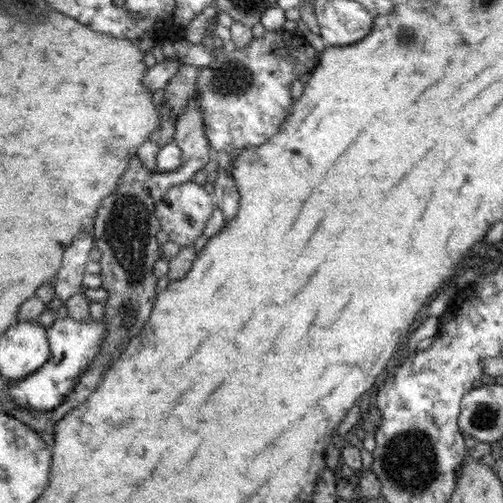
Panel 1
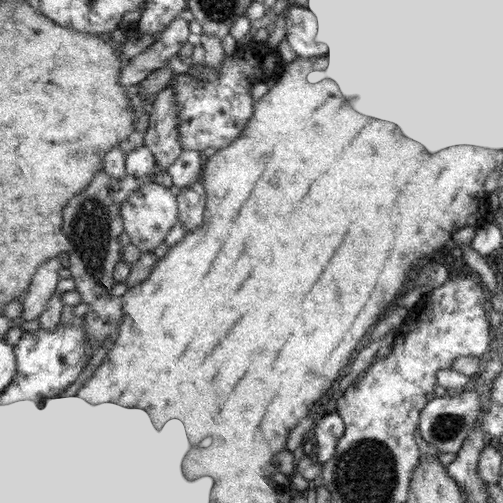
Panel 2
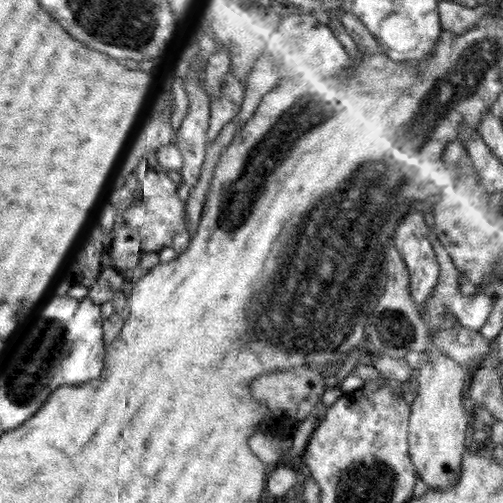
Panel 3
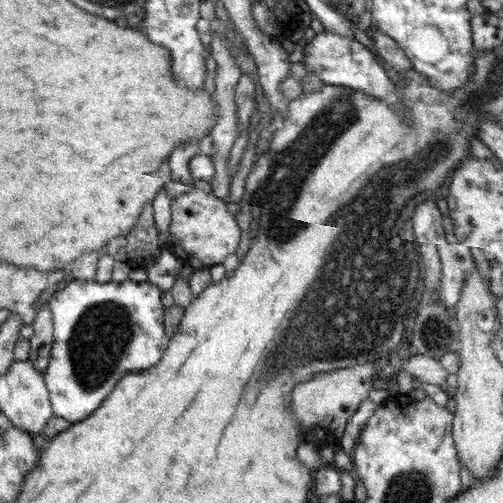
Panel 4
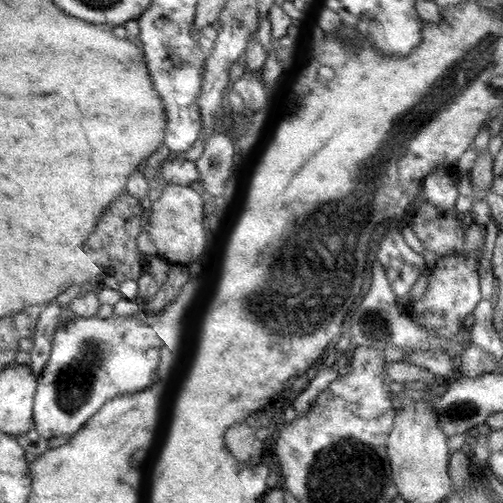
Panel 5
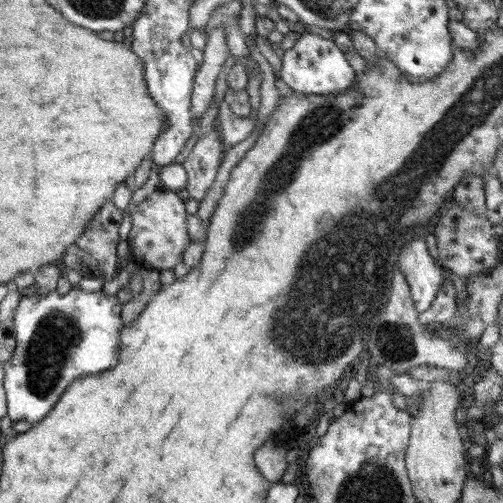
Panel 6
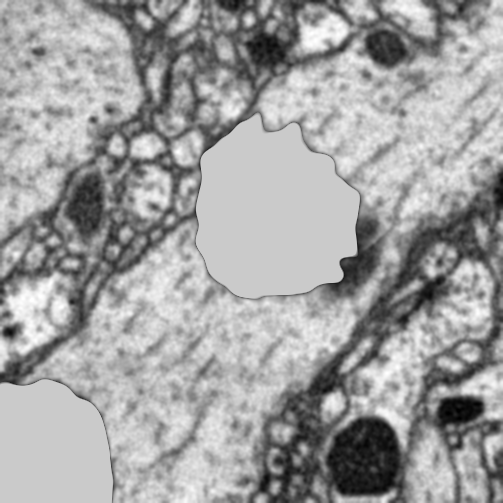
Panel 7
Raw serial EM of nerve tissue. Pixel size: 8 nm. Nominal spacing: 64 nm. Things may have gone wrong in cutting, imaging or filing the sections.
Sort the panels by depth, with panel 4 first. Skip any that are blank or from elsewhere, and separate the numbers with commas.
4, 3, 6, 5, 7, 2, 1

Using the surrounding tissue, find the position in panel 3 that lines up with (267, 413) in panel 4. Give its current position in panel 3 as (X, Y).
(217, 404)

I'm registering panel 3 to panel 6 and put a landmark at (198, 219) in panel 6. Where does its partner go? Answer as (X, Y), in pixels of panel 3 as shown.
(189, 200)

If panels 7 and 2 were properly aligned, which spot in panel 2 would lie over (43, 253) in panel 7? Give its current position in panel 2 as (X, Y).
(62, 298)

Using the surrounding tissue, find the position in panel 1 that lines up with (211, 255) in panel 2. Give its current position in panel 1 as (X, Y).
(249, 250)

